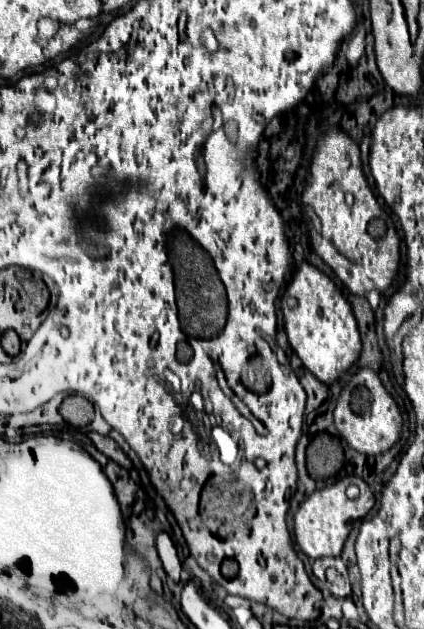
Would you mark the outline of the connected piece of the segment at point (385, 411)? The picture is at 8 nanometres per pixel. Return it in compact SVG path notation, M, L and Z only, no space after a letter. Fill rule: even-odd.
M359 369L347 383L347 387L341 391L339 399L337 399L337 405L335 405L335 425L337 425L337 431L339 435L347 441L349 447L353 447L355 451L363 453L363 455L369 455L369 457L375 457L375 455L381 455L385 451L389 451L391 447L395 447L401 439L401 431L405 427L405 419L403 419L403 413L399 409L399 405L395 403L395 399L387 393L387 389L383 387L381 379L377 377L375 371L371 369ZM365 385L367 391L371 393L371 409L367 413L355 413L351 409L351 395L353 395L353 389L355 387L361 387Z

